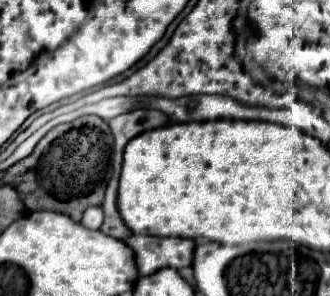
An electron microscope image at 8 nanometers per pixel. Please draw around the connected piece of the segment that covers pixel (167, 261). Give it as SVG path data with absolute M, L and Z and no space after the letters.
M132 234L124 242L134 250L140 276L146 276L166 266L176 270L182 266L190 266L196 246L190 238L154 238L142 234Z

